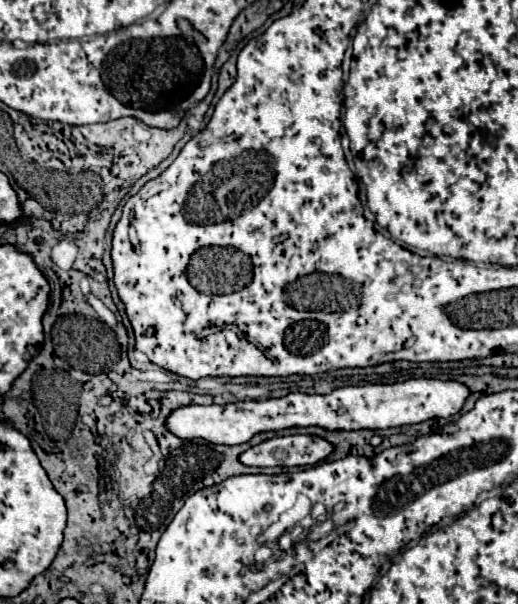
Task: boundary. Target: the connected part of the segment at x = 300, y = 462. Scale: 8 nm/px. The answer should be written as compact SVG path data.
M276 436L248 448L238 456L246 466L314 466L324 462L332 452L334 444L322 440L320 436Z

